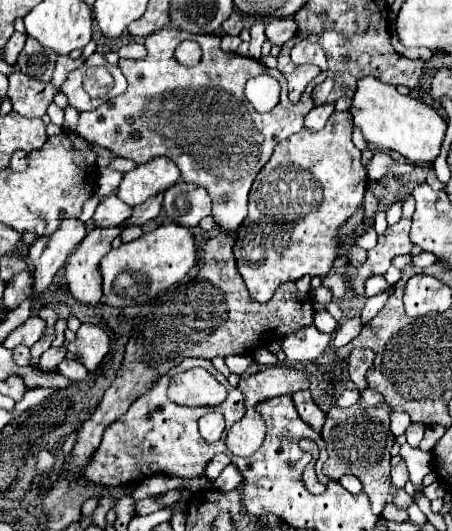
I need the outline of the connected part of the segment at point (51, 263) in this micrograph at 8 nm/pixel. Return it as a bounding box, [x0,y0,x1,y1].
[28,220,86,316]

